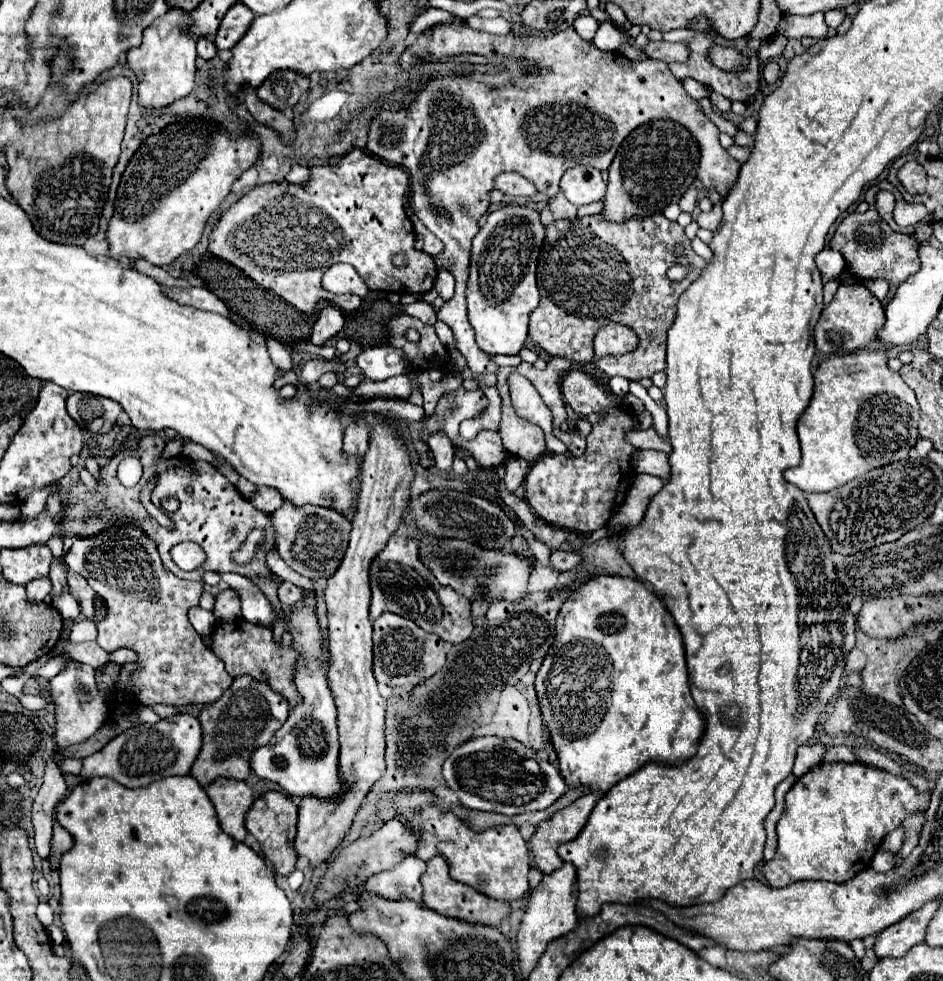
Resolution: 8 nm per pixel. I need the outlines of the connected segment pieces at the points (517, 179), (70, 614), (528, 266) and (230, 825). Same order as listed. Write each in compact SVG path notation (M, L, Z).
M514 172L496 176L494 188L500 190L502 194L508 194L508 196L534 196L536 194L536 186Z
M69 592L54 596L51 604L63 619L75 620L81 613L77 600Z
M506 204L490 212L486 224L474 236L466 302L480 350L488 354L518 354L522 350L528 336L528 316L540 300L536 264L544 236L540 212L520 204Z
M224 776L216 778L204 790L216 808L224 832L230 834L234 840L242 842L246 838L244 816L254 802L252 790L242 780L224 778Z

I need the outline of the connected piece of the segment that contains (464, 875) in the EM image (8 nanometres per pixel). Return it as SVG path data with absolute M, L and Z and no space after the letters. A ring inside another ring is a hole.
M406 794L398 800L398 816L408 816L408 822L414 822L414 832L420 832L420 846L416 856L420 860L430 860L432 856L442 854L450 866L450 876L456 882L464 882L492 900L522 900L528 892L528 870L530 870L530 852L528 844L520 836L516 826L498 826L488 832L472 832L460 818L452 812L442 814L432 806L432 794ZM420 808L418 816L412 816L412 810Z

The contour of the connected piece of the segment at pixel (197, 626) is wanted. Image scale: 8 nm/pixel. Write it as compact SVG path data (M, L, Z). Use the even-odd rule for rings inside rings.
M200 606L190 608L188 618L190 618L190 624L194 626L194 630L196 630L200 636L210 634L212 628L214 628L214 624L216 624L216 616L214 616L210 610L204 610L204 608L200 608Z

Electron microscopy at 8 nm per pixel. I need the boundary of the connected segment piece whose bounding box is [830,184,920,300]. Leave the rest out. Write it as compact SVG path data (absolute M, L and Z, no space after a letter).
M872 184L872 206L864 212L864 214L848 214L836 228L832 240L830 240L830 248L838 250L844 260L846 260L846 268L848 274L852 274L856 280L866 282L866 280L886 280L890 284L890 292L886 296L886 300L890 300L896 292L896 288L904 282L906 276L914 274L916 270L920 270L920 260L918 260L918 246L914 242L912 236L908 234L900 234L894 232L876 212L874 202L876 202L876 184Z

